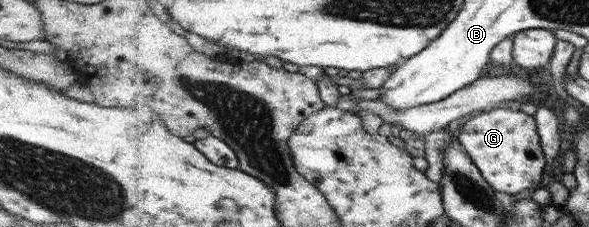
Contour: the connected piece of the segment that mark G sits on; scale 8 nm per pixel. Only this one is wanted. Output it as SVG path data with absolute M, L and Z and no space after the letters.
M498 107L482 112L461 127L457 139L495 191L516 195L535 189L536 185L540 185L540 179L544 179L542 171L547 159L540 147L536 119L524 111Z

